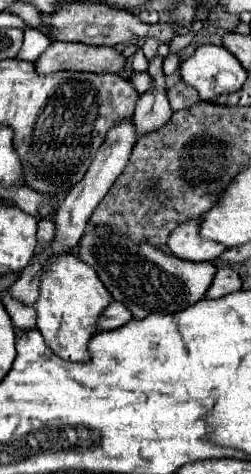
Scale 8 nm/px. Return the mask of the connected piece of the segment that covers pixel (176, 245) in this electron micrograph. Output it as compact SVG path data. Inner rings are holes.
M190 218L182 222L168 238L168 250L190 262L208 262L218 258L226 246L214 240L206 240L200 236L200 218Z

